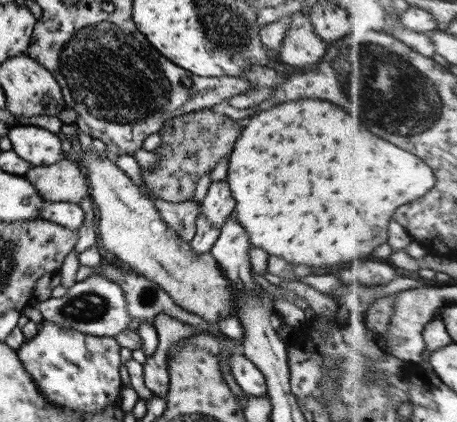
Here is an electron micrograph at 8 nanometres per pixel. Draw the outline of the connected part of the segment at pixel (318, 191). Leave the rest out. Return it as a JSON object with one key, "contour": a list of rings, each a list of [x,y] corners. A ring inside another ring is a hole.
{"contour":[[[296,100],[296,102],[282,102],[270,107],[264,112],[254,113],[248,118],[247,123],[241,129],[240,135],[235,141],[234,147],[228,156],[228,170],[225,178],[230,188],[231,198],[236,200],[233,212],[236,222],[248,232],[249,242],[268,252],[270,256],[280,256],[288,264],[308,264],[308,266],[334,266],[348,260],[362,260],[368,254],[372,254],[380,244],[388,242],[388,224],[394,216],[394,212],[402,204],[410,204],[420,201],[432,187],[437,186],[435,170],[424,160],[412,152],[398,148],[392,142],[382,140],[380,136],[366,130],[362,124],[362,118],[352,118],[350,114],[342,112],[340,108],[332,106],[330,102],[318,102],[318,100]]]}

